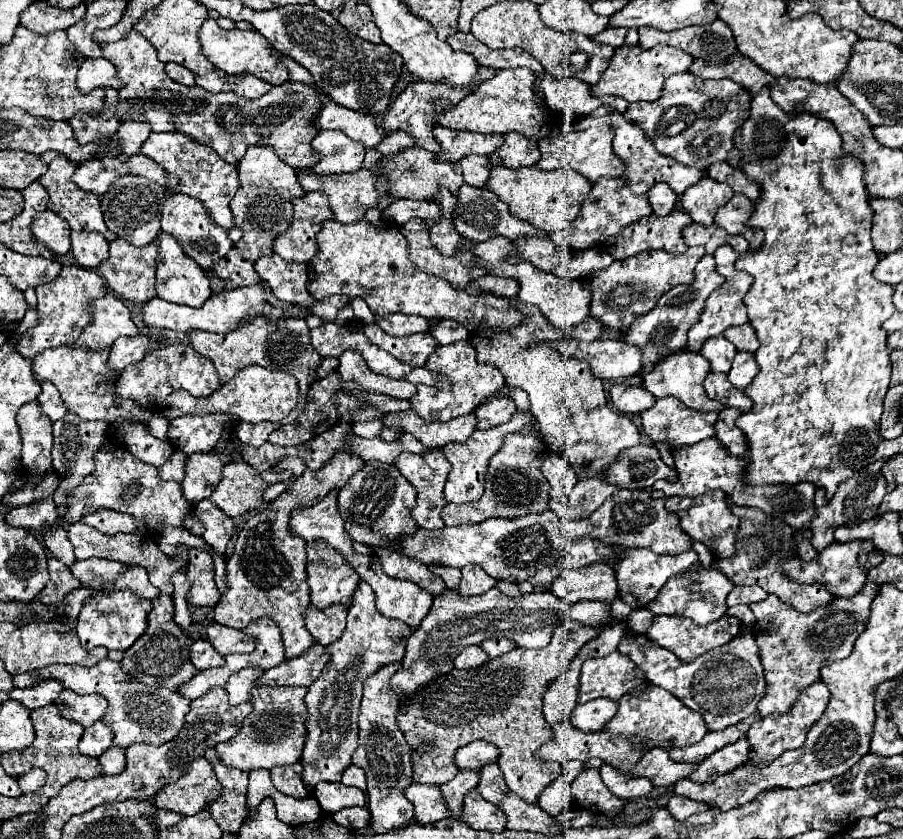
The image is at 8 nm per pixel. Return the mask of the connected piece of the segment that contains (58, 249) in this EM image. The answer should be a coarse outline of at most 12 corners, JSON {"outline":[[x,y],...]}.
{"outline":[[41,211],[33,235],[57,257],[71,247],[71,227],[55,213]]}

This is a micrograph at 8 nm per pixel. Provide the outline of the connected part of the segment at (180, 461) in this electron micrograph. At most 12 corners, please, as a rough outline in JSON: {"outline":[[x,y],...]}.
{"outline":[[177,449],[159,467],[163,481],[183,481],[185,461]]}

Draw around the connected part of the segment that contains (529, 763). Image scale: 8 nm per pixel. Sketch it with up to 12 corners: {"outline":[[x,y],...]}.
{"outline":[[565,621],[525,665],[451,669],[405,697],[413,782],[443,785],[455,751],[499,747],[527,803],[561,765],[543,689],[599,627]]}

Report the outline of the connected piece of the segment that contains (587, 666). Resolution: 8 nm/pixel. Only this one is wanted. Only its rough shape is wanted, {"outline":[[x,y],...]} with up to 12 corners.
{"outline":[[625,653],[587,659],[579,703],[621,699],[645,683]]}

